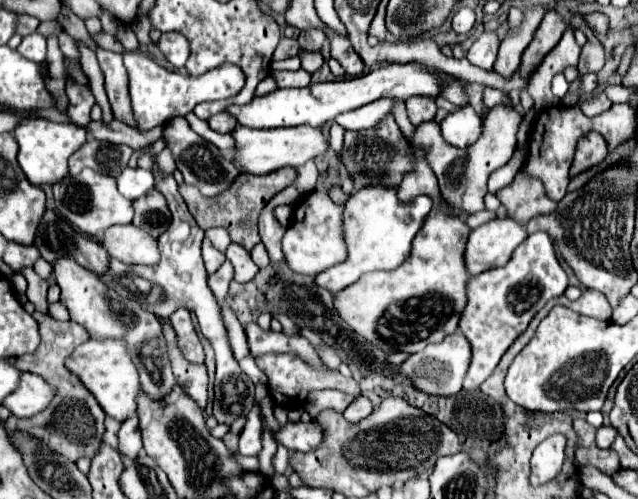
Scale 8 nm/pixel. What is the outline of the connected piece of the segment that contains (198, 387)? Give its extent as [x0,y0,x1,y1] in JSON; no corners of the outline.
[164,324,208,408]

